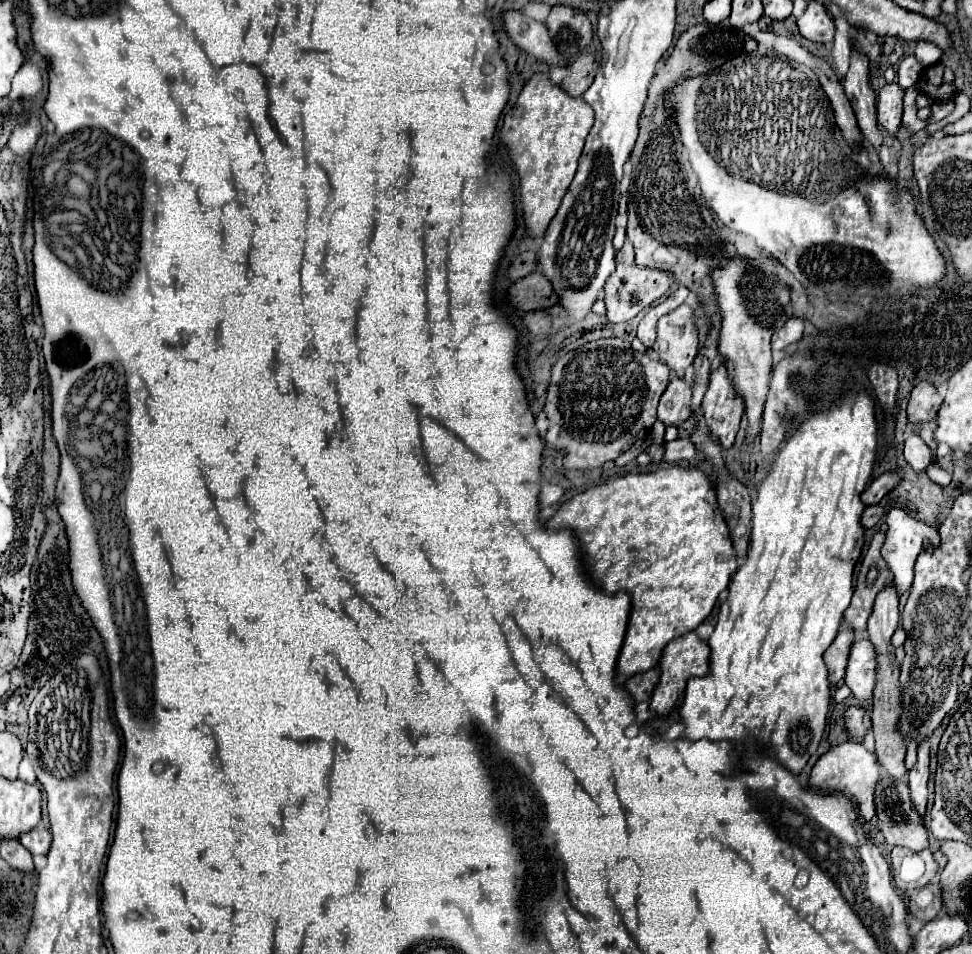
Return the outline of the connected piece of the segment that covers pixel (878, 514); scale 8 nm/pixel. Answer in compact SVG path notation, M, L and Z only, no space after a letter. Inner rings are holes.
M870 505L870 507L866 507L866 509L862 511L860 523L862 523L864 529L872 529L874 525L880 523L882 515L884 515L884 507L882 507L882 505Z

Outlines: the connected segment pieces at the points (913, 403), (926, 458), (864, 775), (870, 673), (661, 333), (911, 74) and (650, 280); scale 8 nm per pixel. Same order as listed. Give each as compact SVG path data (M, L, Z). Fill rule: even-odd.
M920 381L912 393L910 393L910 401L908 401L908 419L912 423L926 423L930 419L934 419L934 411L938 411L938 407L942 405L942 397L936 391L936 387L928 381Z
M910 435L906 439L904 457L906 457L908 465L914 469L914 473L926 471L928 465L932 463L932 451L930 451L930 447L918 435Z
M846 741L832 747L816 761L816 765L810 771L808 785L812 791L824 793L824 795L846 795L848 799L852 799L852 803L856 803L864 821L870 821L874 817L874 785L878 777L880 777L880 771L878 771L876 755L866 751L862 743Z
M856 639L850 647L844 683L858 699L866 701L872 697L874 679L876 679L874 645L868 639Z
M682 303L676 311L664 315L658 321L658 339L652 347L678 377L684 377L686 367L698 355L698 331L692 313L692 307Z
M914 53L910 55L904 55L904 59L900 61L900 67L898 67L898 85L902 89L908 89L912 85L918 83L918 75L922 75L922 63L918 61L918 57Z
M626 241L624 247L616 253L616 271L610 275L610 279L604 285L604 303L606 303L606 315L612 323L624 323L634 319L644 307L648 307L652 301L662 297L670 287L670 271L658 271L650 267L638 267L634 263L634 249L632 243Z

